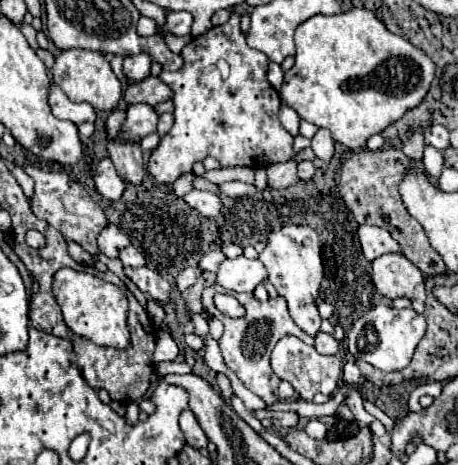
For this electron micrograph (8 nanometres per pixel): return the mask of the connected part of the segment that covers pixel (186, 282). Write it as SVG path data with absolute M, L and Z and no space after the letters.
M184 268L184 270L176 276L176 286L178 286L180 292L186 290L186 288L190 288L194 282L196 282L196 272L194 272L192 268Z

